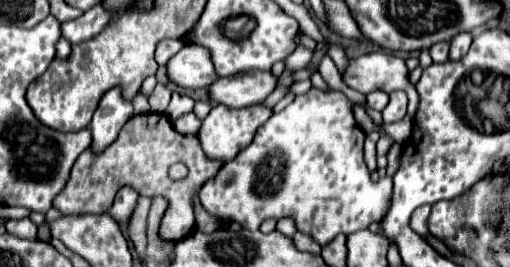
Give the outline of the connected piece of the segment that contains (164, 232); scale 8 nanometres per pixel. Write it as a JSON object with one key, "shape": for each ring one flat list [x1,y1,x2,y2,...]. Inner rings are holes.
{"shape":[[135,115,125,123,115,143,107,147,101,155,93,155,89,149,83,151,83,155,79,155,63,191,53,199,53,207,65,217,85,213,107,213,113,205,119,187,133,185,141,195,163,195,169,199,169,209,165,211,159,225,159,237,163,241,179,241,185,235,189,235,195,227,191,197,219,169,221,167,217,167,217,163,209,163,205,159,205,153,197,143,197,137,181,135,179,131,175,131,167,115],[177,161,183,161,189,167,189,175,183,181,171,181,167,177,167,169]]}

